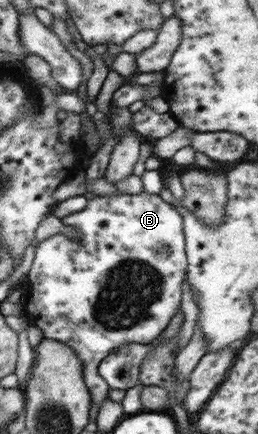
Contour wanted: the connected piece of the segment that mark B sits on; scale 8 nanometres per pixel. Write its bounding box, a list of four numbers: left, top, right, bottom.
[22,190,187,407]

